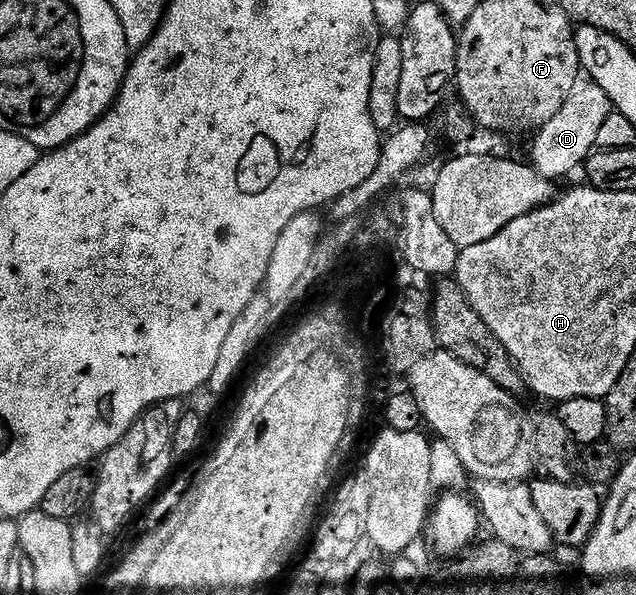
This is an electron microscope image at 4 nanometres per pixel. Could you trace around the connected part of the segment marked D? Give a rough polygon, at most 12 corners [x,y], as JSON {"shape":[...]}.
{"shape":[[577,81],[535,134],[532,168],[549,179],[581,168],[613,111],[606,91]]}

